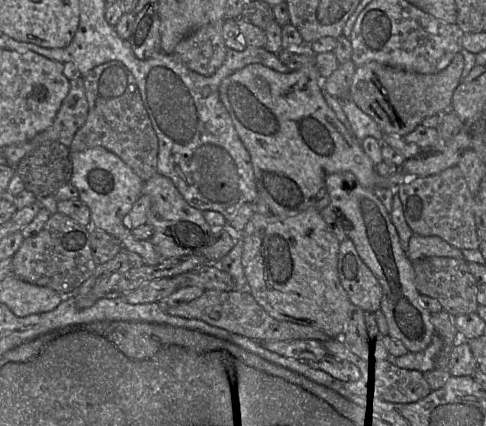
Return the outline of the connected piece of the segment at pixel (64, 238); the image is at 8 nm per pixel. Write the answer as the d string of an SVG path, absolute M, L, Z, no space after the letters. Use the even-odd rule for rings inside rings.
M59 212L51 214L42 230L33 237L25 238L14 254L12 274L30 284L53 289L64 296L73 296L97 266L91 239L89 225L83 226Z

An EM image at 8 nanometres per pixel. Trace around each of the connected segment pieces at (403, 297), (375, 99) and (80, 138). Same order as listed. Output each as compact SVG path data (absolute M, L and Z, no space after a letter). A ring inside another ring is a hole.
M350 172L327 175L325 189L330 204L348 224L346 237L354 243L360 258L381 285L379 310L386 318L388 336L401 341L411 353L424 351L436 334L433 314L422 303L422 296L415 284L414 262L408 258L390 214L373 191L364 188Z
M458 53L442 71L421 74L395 66L368 62L356 67L349 98L379 126L384 134L404 136L422 120L436 112L450 109L455 89L463 82L464 57Z
M109 61L82 78L89 110L85 124L69 145L71 153L103 147L120 157L145 182L157 172L159 142L133 74L122 62Z

